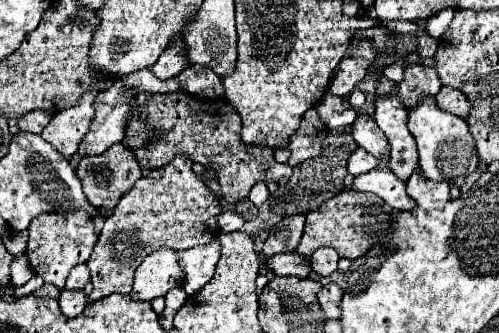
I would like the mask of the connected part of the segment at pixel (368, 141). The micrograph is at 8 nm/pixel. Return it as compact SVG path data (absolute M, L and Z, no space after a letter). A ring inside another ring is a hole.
M358 115L352 125L354 141L360 149L366 149L376 159L382 159L390 151L390 143L386 141L386 135L378 129L376 121L370 115Z

